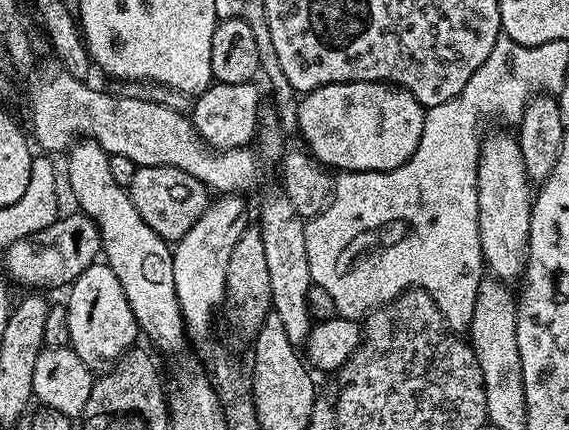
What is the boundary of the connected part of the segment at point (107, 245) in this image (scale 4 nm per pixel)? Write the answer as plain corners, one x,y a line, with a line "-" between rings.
92,139
75,142
74,146
69,148
66,157
66,183
70,186
75,201
78,202
77,210
87,215
100,229
104,262
112,269
112,273
116,273
120,281
120,289
124,289
124,297
128,297
128,309
132,309
132,317
138,322
139,332
143,336
147,335
164,354
180,354
186,347
188,332
176,293
174,253
171,244
161,239
152,229
148,229
144,217
136,213
136,205
132,205
129,190
118,185
112,177
110,156
98,143

